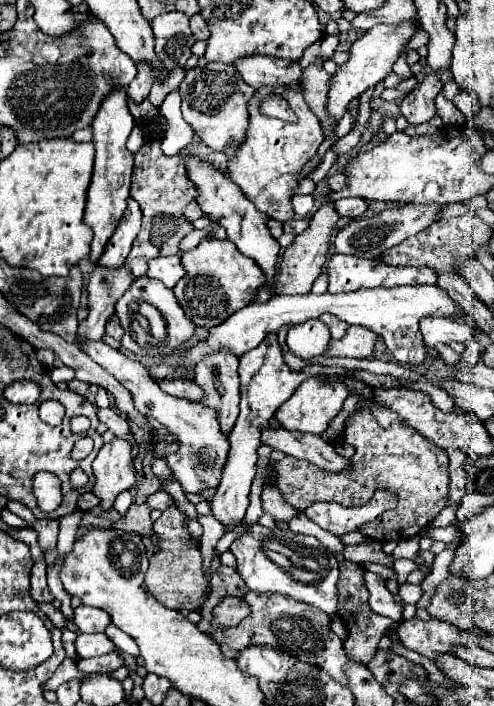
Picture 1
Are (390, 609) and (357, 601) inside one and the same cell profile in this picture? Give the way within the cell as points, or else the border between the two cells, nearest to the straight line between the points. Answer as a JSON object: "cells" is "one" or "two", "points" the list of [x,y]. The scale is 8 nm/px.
{"cells":"two","points":[[364,570],[363,581],[368,591],[368,602],[371,609],[379,615],[389,617],[390,620],[394,621],[395,625]]}

